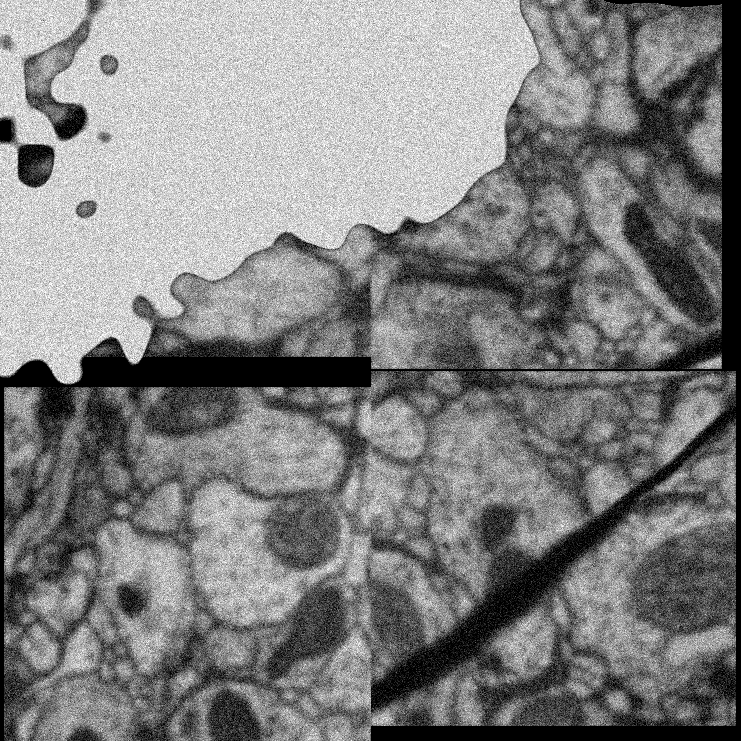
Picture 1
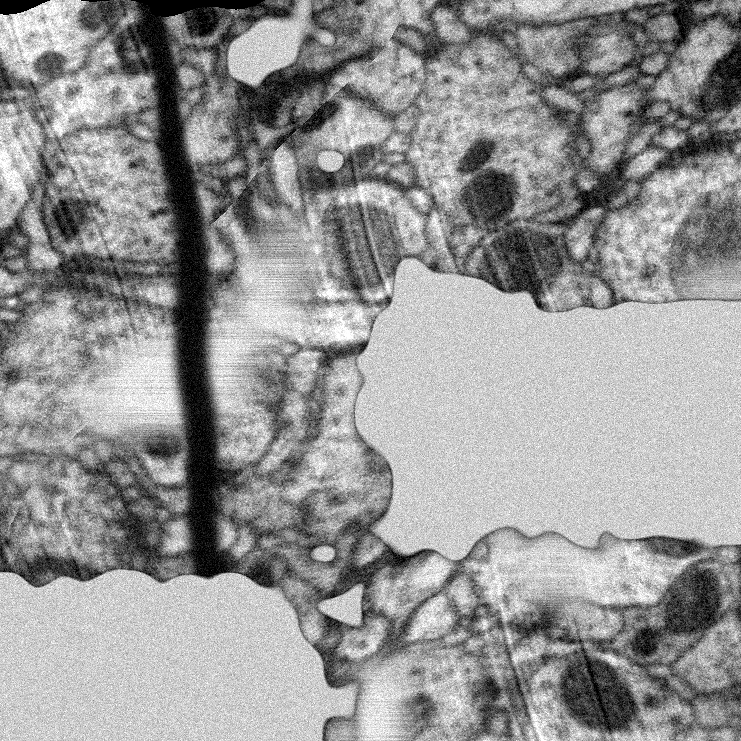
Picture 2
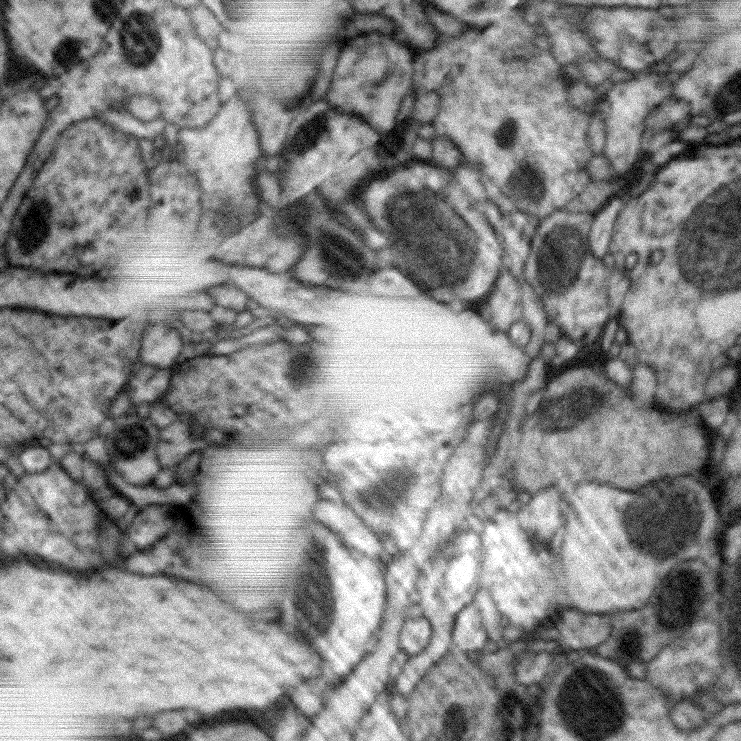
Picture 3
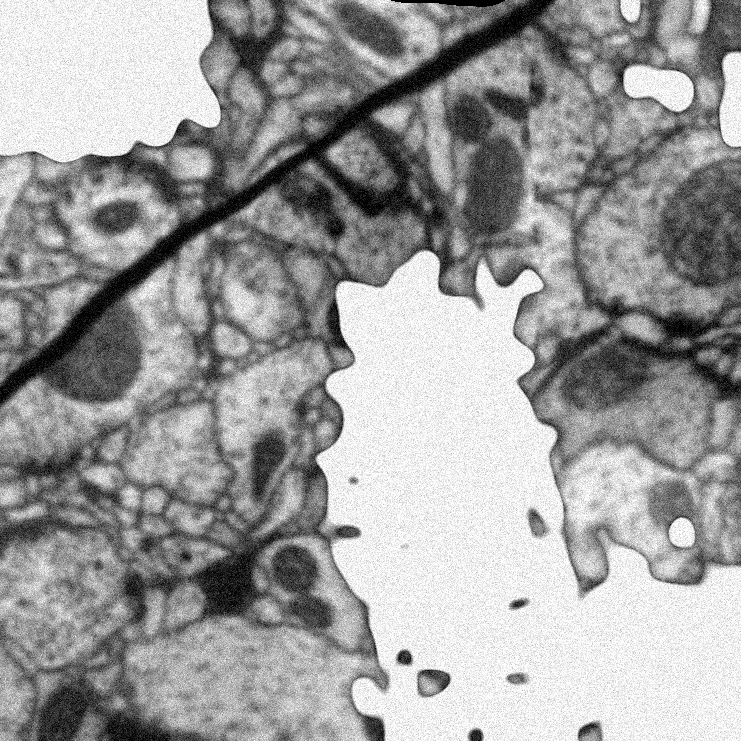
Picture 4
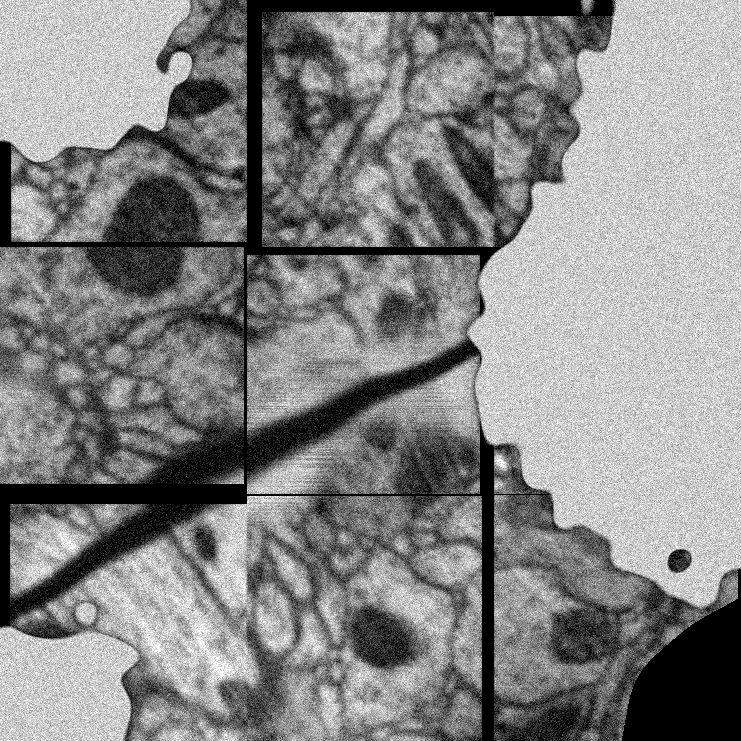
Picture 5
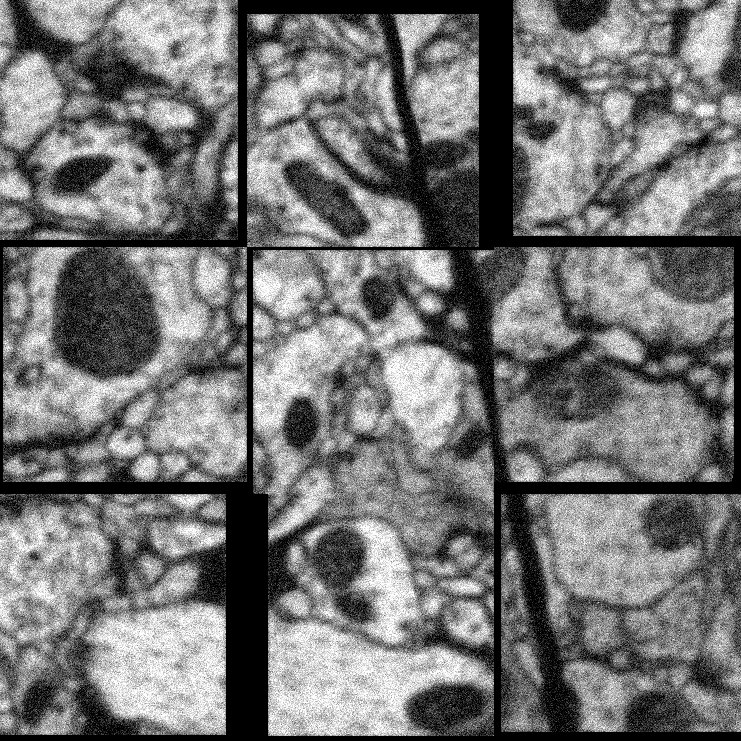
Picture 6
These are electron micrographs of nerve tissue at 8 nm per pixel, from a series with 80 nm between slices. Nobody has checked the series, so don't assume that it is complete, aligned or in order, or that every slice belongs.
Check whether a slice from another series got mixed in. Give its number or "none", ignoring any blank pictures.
none

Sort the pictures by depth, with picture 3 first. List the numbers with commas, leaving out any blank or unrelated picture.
3, 2, 1, 5, 6, 4

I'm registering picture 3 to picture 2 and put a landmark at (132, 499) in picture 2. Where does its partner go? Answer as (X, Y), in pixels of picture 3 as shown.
(109, 502)

